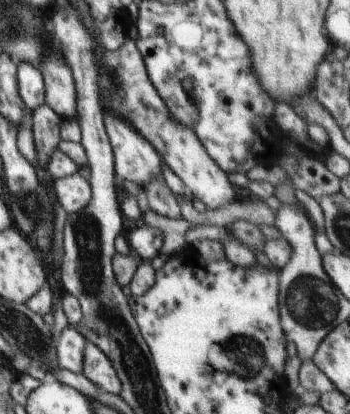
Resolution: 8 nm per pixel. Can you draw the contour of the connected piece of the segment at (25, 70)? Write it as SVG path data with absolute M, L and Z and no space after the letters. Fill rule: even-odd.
M30 63L17 65L20 96L26 107L33 110L45 104L45 82L38 67Z

